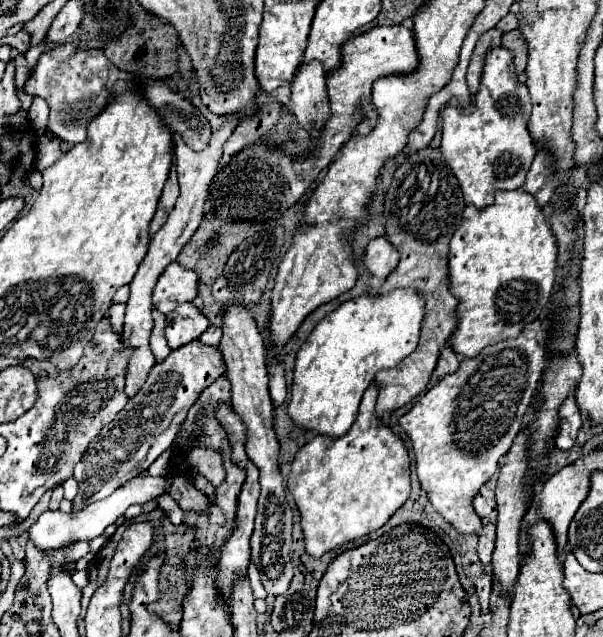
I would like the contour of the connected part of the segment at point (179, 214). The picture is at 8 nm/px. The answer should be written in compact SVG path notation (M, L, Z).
M228 121L222 129L218 129L216 133L212 133L210 145L208 149L194 153L178 133L173 134L174 153L176 153L176 173L178 173L178 183L180 183L180 197L176 201L176 207L170 211L168 221L162 225L162 229L152 237L148 253L144 257L144 261L138 267L138 273L134 275L132 283L130 283L130 299L126 303L126 319L124 319L124 339L130 347L134 347L132 359L128 363L128 375L126 375L126 395L132 399L140 387L146 383L148 379L148 371L150 367L156 363L148 339L150 339L150 331L154 327L154 319L152 319L152 287L156 285L156 279L160 275L160 271L164 271L166 265L170 265L172 261L176 261L178 253L182 251L182 247L190 241L190 237L194 235L194 231L198 229L202 215L204 215L204 201L208 199L208 187L210 181L218 169L218 159L220 159L220 151L224 141L228 139L228 133L234 131L234 127L238 125L238 121Z

